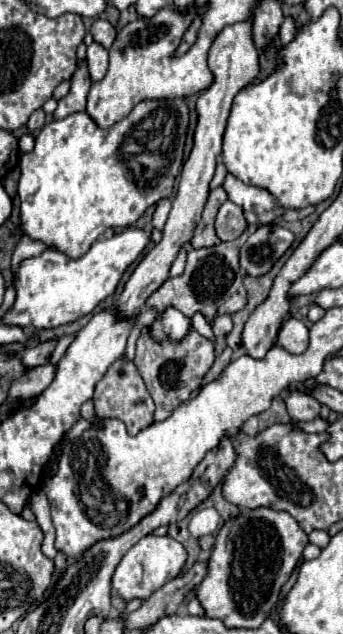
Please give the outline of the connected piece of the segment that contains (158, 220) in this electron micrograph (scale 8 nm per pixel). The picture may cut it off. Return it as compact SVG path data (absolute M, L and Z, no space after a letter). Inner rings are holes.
M160 199L156 203L156 211L154 211L154 217L152 217L152 227L154 229L162 229L164 227L164 223L168 219L168 213L170 213L170 207L172 207L170 199Z

